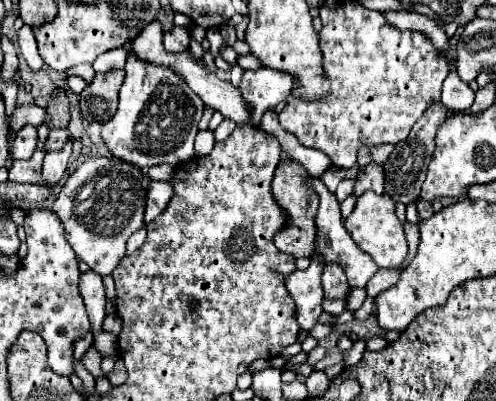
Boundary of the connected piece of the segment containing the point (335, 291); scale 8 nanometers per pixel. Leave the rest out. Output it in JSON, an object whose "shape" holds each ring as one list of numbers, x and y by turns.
{"shape":[[330,265,322,273,322,289,324,299,344,299,350,291,348,281,344,281,344,271,340,271,338,265]]}

